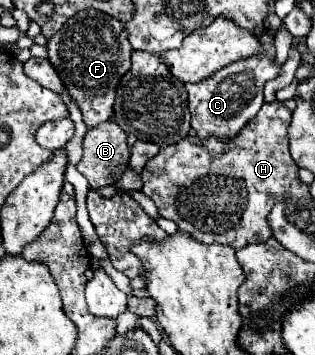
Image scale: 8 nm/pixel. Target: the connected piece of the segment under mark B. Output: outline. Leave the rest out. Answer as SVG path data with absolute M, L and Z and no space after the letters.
M114 121L88 129L82 149L84 155L76 169L88 179L90 189L114 185L128 167L130 149L126 145L126 133Z

